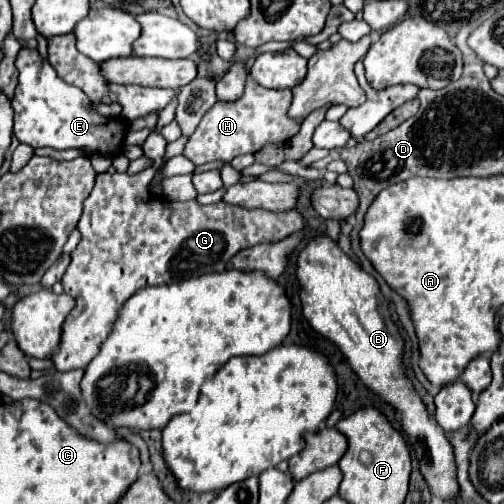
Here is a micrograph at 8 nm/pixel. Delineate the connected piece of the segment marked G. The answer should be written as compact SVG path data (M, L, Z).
M115 172L115 174L97 174L97 182L95 182L95 186L93 186L93 190L91 190L91 194L89 194L89 198L83 202L83 214L81 214L81 220L79 220L79 232L81 232L81 242L79 242L79 246L71 252L71 264L69 264L69 268L67 268L67 272L65 272L65 276L63 276L63 288L65 288L65 292L69 292L75 300L77 300L77 304L75 304L75 308L73 308L73 312L67 316L67 320L65 320L65 324L63 324L63 336L61 336L61 348L59 348L59 352L55 354L55 356L51 356L51 360L55 362L55 368L57 370L61 370L61 372L65 372L65 370L75 370L75 368L85 368L89 362L91 362L91 358L95 358L97 356L97 350L101 348L101 342L105 342L105 338L107 338L107 334L113 330L113 322L115 322L115 318L117 318L117 314L119 314L119 310L121 310L121 306L137 292L137 290L141 290L141 288L145 288L145 286L161 286L161 284L171 284L171 282L181 282L181 280L185 280L185 278L191 278L191 276L201 276L201 274L207 274L207 272L219 272L219 270L225 270L225 266L229 264L229 258L233 258L237 252L241 252L241 250L245 250L245 248L251 248L251 246L255 246L255 244L261 244L261 242L277 242L277 240L281 240L281 238L285 238L285 236L289 236L289 234L293 234L293 232L297 232L297 230L301 230L303 226L305 226L305 220L303 220L303 214L297 210L297 208L293 208L293 210L287 210L287 212L271 212L271 210L261 210L261 208L243 208L243 206L229 206L227 202L217 202L217 204L209 204L209 206L201 206L197 200L187 200L187 202L175 202L175 200L167 200L165 196L155 196L155 194L151 194L149 192L149 187L147 192L141 192L139 190L139 174L135 174L135 176L129 176L129 174L119 174L119 172Z

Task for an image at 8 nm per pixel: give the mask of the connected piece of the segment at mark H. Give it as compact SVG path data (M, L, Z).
M247 78L245 92L241 94L241 98L233 102L217 100L205 112L201 124L187 140L183 156L187 156L195 166L201 166L213 160L231 162L235 156L255 154L267 144L281 146L283 142L291 140L301 128L301 120L293 120L287 116L291 100L293 100L291 90L269 90L253 82L253 78Z

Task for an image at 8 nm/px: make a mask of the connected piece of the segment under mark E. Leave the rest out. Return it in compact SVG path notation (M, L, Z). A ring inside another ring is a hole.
M23 50L15 62L19 70L19 84L13 94L13 110L15 110L15 136L19 142L29 144L31 148L79 148L85 156L101 154L107 158L117 158L123 152L123 140L129 130L129 122L121 116L109 118L95 110L93 102L85 98L85 92L77 86L63 82L49 62L39 58L37 50Z

